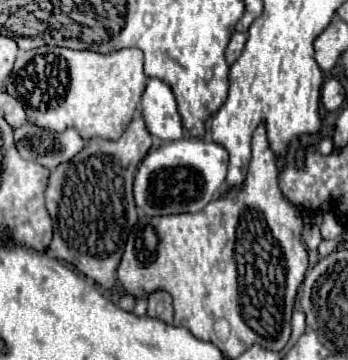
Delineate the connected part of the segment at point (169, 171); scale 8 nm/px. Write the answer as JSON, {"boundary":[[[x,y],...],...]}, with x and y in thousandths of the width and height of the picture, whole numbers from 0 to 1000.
{"boundary":[[[511,386],[425,425],[385,492],[385,553],[402,597],[511,597],[580,586],[644,514],[655,425],[615,392]]]}

